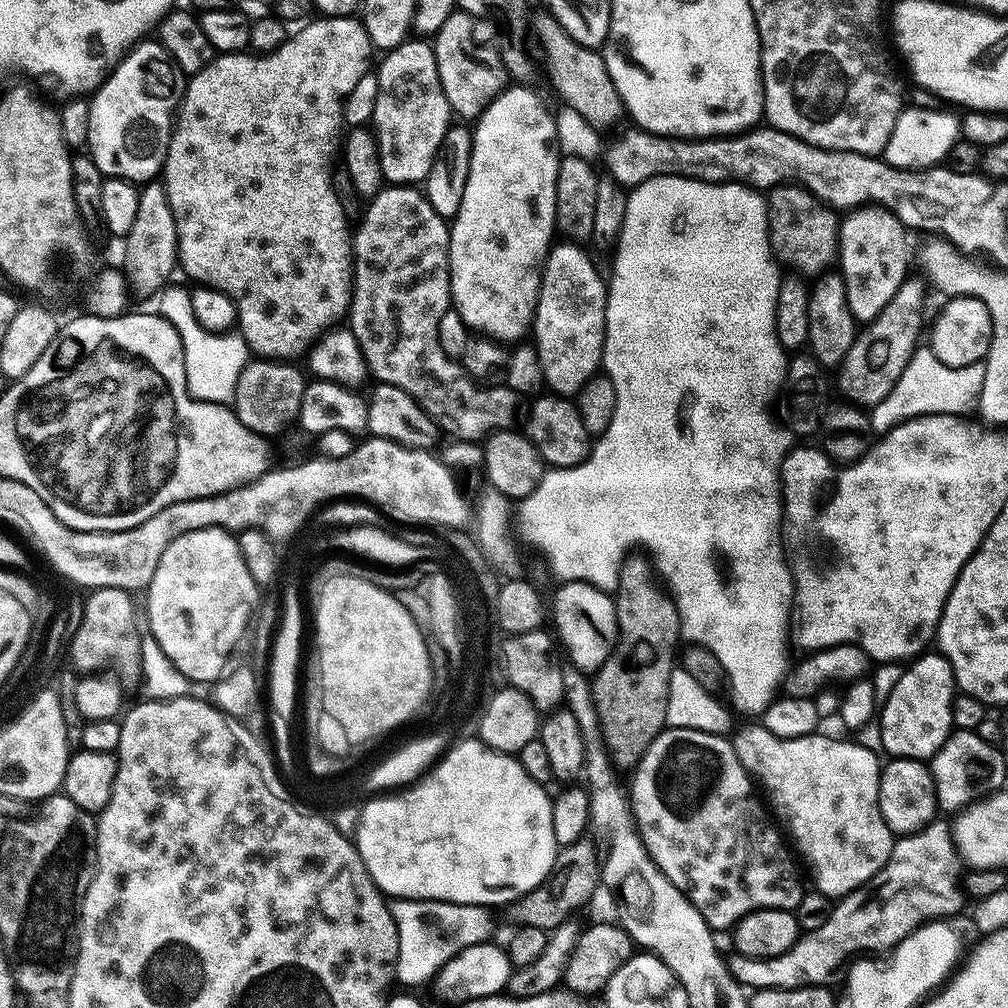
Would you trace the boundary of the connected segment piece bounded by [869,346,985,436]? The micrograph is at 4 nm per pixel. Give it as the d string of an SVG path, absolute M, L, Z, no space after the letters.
M917 347L894 389L871 409L870 424L876 432L875 435L881 436L902 422L918 416L932 416L934 413L967 415L979 403L984 382L983 361L964 367L950 367L938 360L931 347Z

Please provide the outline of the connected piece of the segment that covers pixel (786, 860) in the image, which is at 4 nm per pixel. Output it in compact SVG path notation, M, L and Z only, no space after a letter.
M665 727L663 731L654 737L645 752L639 753L637 760L640 761L637 762L636 773L632 776L630 801L632 811L636 818L636 824L644 840L645 848L647 848L649 854L652 856L653 861L660 867L662 874L671 880L678 890L686 896L689 902L701 912L702 918L705 919L705 922L707 922L711 929L731 929L736 921L745 916L747 912L757 912L760 908L796 909L798 902L802 902L806 885L800 881L800 872L796 869L795 862L792 861L793 853L790 851L789 845L786 843L777 821L770 815L769 809L765 807L762 800L762 805L760 805L760 800L756 797L757 789L754 787L754 781L752 777L748 775L748 771L744 769L742 762L738 758L738 754L734 750L731 739L725 738L723 735L703 732L698 729Z

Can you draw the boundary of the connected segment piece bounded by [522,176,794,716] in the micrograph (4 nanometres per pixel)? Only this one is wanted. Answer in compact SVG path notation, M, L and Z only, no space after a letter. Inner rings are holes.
M685 176L679 177L678 184L684 188L636 186L628 192L626 218L622 222L620 241L616 243L614 255L611 257L612 280L610 276L606 284L608 301L602 368L610 382L614 382L614 418L610 418L610 426L591 445L588 457L582 463L575 464L572 468L552 468L545 471L540 485L523 497L524 520L528 523L529 534L536 536L537 542L544 547L544 552L548 555L553 570L561 576L561 581L581 580L609 594L616 592L620 563L624 561L624 557L635 549L632 548L635 544L645 544L659 575L668 579L667 587L675 599L677 610L680 611L682 632L689 636L689 641L702 644L712 652L717 665L723 671L724 668L728 671L730 679L736 680L736 685L732 688L731 707L736 712L738 710L752 716L755 712L756 715L763 713L773 702L781 687L784 673L790 667L790 659L784 653L784 634L787 630L789 633L789 624L794 616L792 570L781 535L780 483L780 467L793 447L794 437L777 417L776 420L772 417L772 399L780 387L785 387L790 359L775 332L775 307L778 306L782 283L781 269L772 254L772 243L768 237L768 205L757 189L739 182L701 180L698 184L700 192L695 192L692 189L695 188L694 181ZM704 215L712 216L712 220L704 221Z

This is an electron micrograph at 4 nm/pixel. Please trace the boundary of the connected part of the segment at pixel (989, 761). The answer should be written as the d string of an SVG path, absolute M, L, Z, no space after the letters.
M953 731L930 760L937 805L943 811L945 808L946 811L952 812L951 814L956 814L968 805L1001 791L1005 787L1004 764L1006 757L997 745L982 742L982 738L976 732Z

